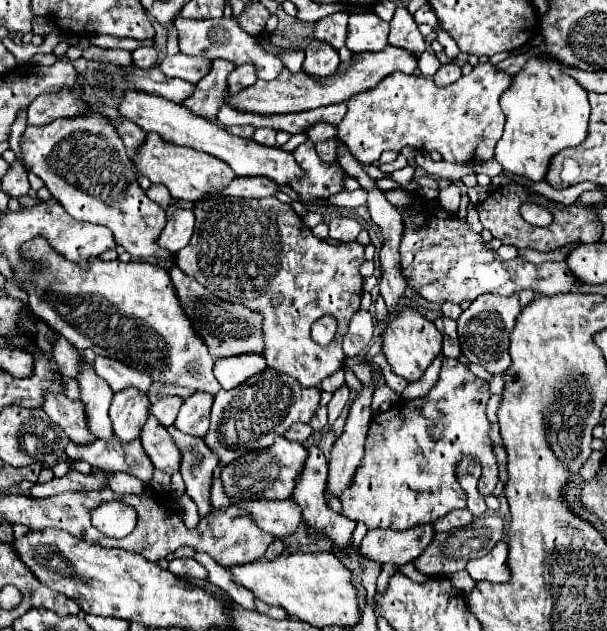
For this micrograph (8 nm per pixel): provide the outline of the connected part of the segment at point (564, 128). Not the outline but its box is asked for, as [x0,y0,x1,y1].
[494,60,588,182]

